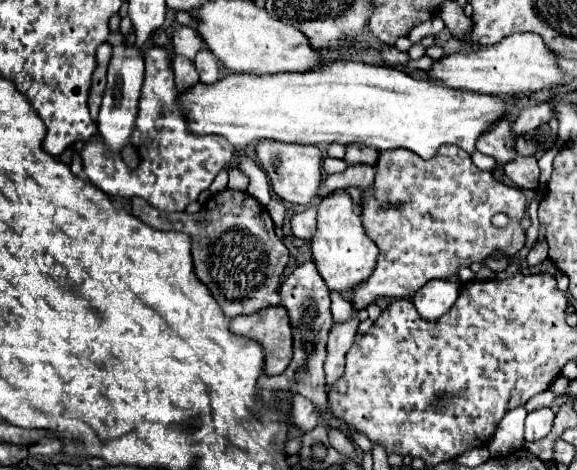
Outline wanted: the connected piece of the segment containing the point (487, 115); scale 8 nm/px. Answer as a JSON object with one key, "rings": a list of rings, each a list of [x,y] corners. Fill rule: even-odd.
{"rings":[[[331,62],[303,74],[227,74],[225,78],[217,80],[215,84],[197,82],[195,86],[183,90],[177,96],[177,104],[185,116],[187,130],[195,136],[219,134],[229,140],[229,144],[237,150],[239,156],[239,170],[249,178],[247,192],[259,200],[259,204],[267,206],[271,192],[269,192],[269,178],[263,168],[249,156],[251,144],[255,146],[261,140],[277,140],[277,142],[291,142],[291,144],[315,144],[327,146],[331,142],[339,144],[365,144],[377,150],[391,150],[391,148],[407,148],[419,154],[421,158],[431,158],[439,150],[441,144],[455,144],[465,152],[473,154],[477,136],[483,134],[495,120],[507,114],[507,102],[497,96],[485,94],[471,94],[465,90],[453,90],[447,86],[433,84],[429,80],[413,78],[397,68],[385,66],[369,66],[363,62]]]}

